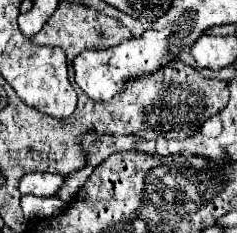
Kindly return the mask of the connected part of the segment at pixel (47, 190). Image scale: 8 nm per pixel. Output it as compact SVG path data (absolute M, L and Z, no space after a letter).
M33 172L33 174L25 174L25 178L21 178L19 192L47 198L47 196L55 196L55 192L61 184L63 184L63 176L59 176L59 174Z

